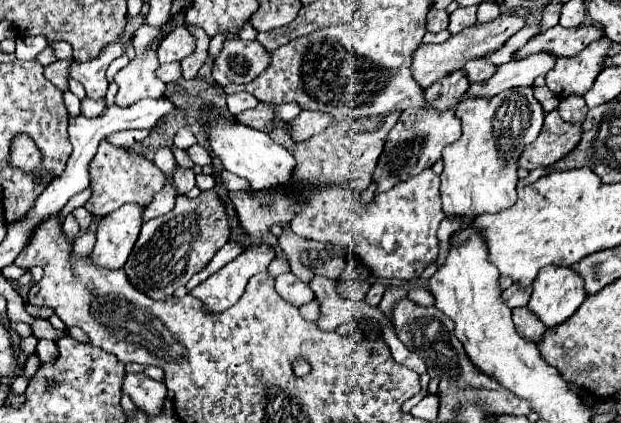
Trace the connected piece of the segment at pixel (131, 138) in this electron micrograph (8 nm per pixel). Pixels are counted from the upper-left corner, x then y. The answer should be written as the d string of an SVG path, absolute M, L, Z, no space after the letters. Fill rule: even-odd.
M133 129L109 134L105 140L115 144L115 146L125 146L125 148L133 148L137 142L143 140L151 133L149 129Z

